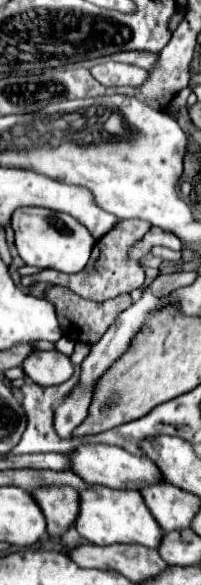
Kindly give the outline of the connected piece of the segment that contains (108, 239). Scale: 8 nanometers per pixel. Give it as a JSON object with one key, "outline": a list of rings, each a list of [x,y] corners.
{"outline":[[[121,220],[117,224],[117,228],[113,228],[107,236],[97,240],[95,248],[91,252],[89,264],[87,264],[87,268],[83,268],[83,272],[63,274],[63,272],[57,272],[57,270],[41,270],[39,274],[35,274],[35,280],[51,284],[51,286],[67,286],[69,290],[77,292],[79,296],[95,300],[95,302],[105,302],[105,300],[115,298],[123,292],[143,288],[145,272],[143,272],[139,260],[133,260],[129,256],[129,250],[145,236],[145,232],[149,228],[151,228],[151,224],[147,224],[145,220]]]}

